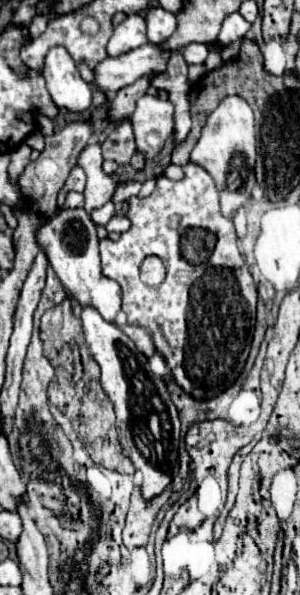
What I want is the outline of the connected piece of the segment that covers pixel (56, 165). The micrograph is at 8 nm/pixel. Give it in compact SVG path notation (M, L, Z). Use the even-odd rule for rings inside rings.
M72 121L68 123L62 131L46 137L46 149L40 153L40 157L32 163L26 165L26 169L22 171L18 185L20 189L24 189L24 193L28 193L28 197L32 197L32 201L36 201L36 205L40 205L40 209L44 209L44 213L52 213L52 209L56 209L56 199L60 189L64 187L70 169L76 165L80 151L88 145L88 139L92 137L92 123L90 121Z

